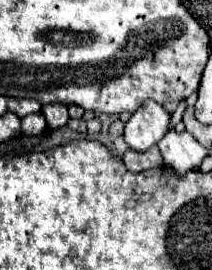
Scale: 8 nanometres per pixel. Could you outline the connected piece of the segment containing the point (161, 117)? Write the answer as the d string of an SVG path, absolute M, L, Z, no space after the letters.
M151 99L145 101L125 123L125 143L129 149L147 151L169 131L169 113Z

